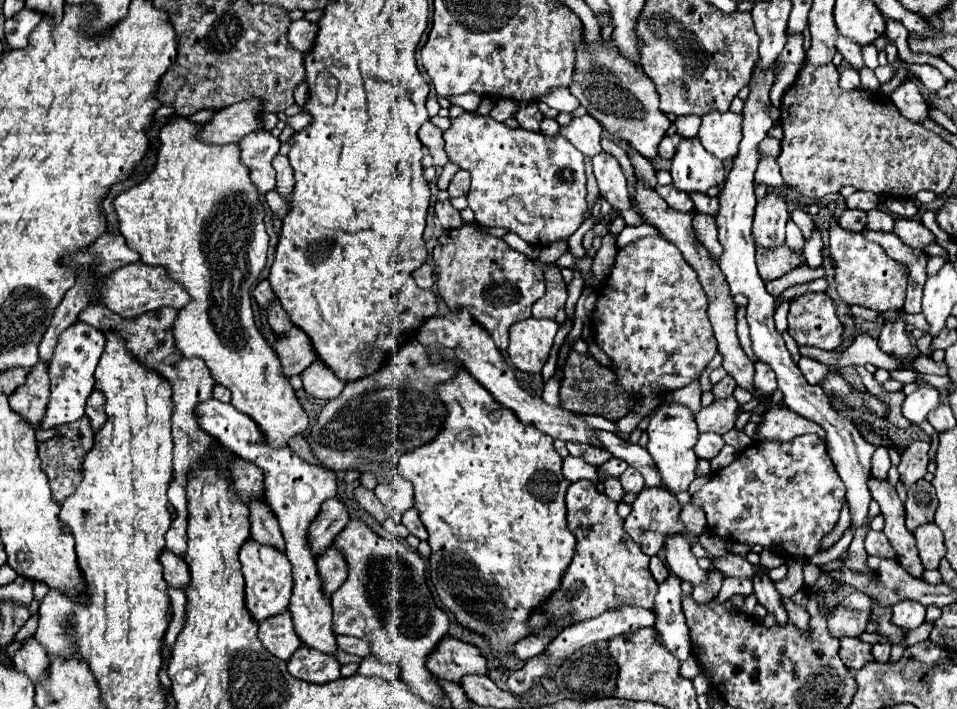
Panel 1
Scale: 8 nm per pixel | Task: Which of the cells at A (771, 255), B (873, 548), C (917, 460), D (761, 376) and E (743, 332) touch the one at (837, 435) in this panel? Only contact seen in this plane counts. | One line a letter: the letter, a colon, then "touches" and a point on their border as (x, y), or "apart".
A: touches (757, 266)
B: touches (864, 543)
C: apart
D: touches (772, 371)
E: touches (750, 335)

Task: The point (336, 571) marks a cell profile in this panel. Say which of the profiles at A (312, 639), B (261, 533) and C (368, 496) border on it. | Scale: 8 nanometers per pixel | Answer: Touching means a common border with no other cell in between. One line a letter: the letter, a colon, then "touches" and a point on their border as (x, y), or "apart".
A: touches (320, 581)
B: apart
C: apart

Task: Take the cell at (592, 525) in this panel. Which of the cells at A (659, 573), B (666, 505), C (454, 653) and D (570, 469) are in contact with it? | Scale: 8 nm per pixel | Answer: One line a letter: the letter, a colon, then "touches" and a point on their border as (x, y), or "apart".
A: touches (650, 571)
B: touches (634, 540)
C: apart
D: touches (584, 479)

